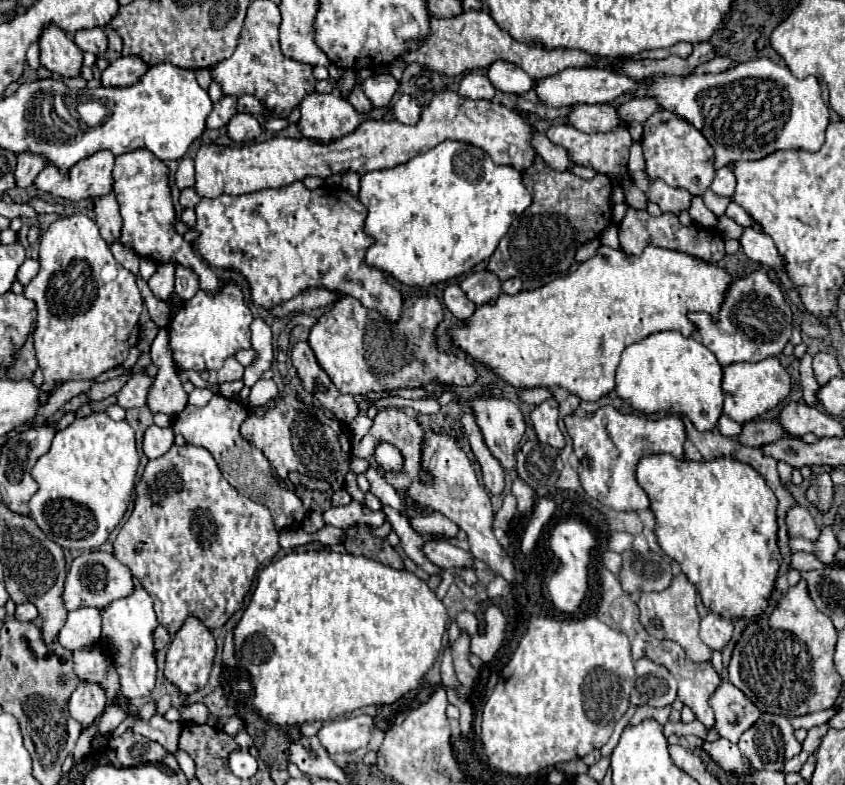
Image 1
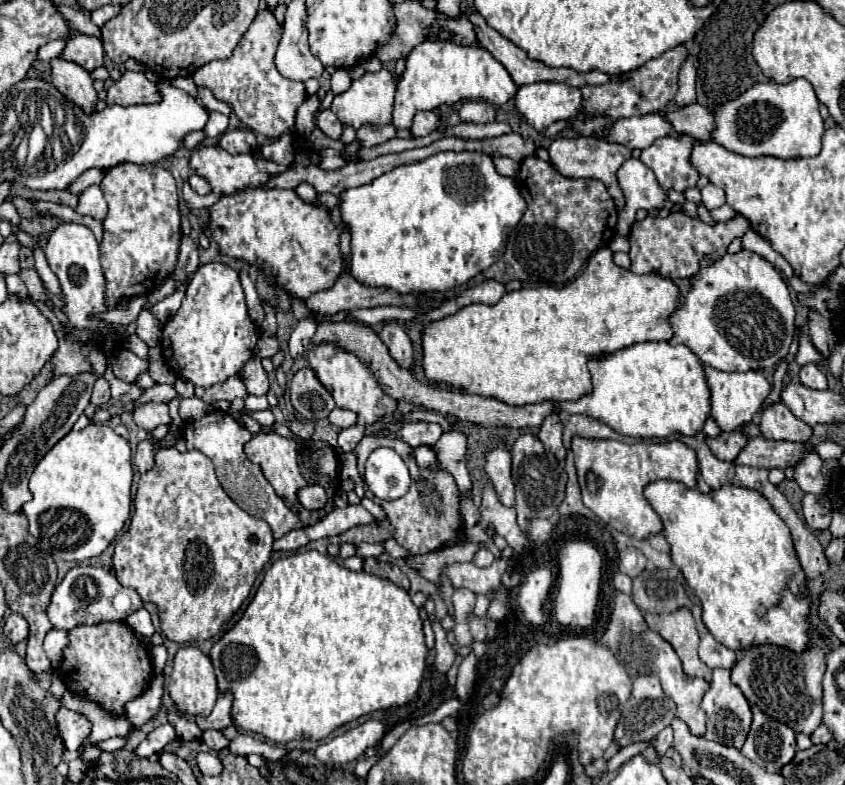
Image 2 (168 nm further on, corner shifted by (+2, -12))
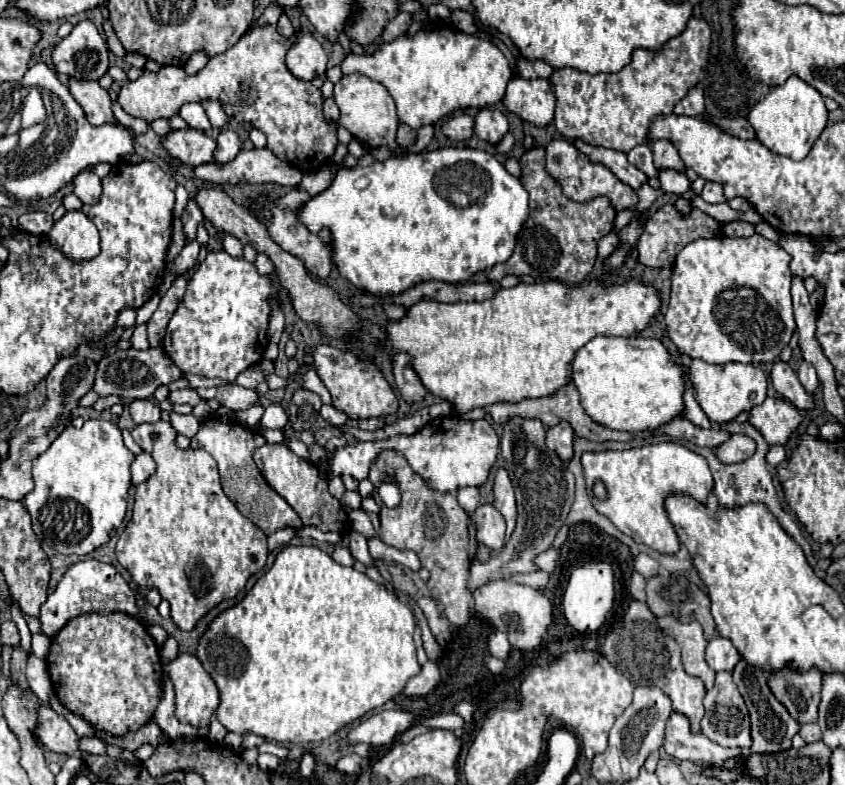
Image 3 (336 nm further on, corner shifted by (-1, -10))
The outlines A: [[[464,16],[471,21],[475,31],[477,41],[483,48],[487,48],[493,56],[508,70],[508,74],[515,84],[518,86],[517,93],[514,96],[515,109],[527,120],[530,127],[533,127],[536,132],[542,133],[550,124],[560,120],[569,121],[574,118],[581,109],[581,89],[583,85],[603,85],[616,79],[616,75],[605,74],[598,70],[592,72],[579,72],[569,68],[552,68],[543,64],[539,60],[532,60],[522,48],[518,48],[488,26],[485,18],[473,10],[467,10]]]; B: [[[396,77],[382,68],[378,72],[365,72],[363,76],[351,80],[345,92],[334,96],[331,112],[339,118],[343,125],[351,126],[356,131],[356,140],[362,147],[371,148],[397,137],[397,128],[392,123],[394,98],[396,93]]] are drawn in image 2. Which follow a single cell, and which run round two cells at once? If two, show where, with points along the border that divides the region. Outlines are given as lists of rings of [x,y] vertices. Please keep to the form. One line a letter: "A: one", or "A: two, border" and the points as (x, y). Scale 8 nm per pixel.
A: two, border (518, 86), (547, 80), (559, 81), (579, 88)
B: two, border (391, 123), (367, 123), (361, 125), (356, 131)

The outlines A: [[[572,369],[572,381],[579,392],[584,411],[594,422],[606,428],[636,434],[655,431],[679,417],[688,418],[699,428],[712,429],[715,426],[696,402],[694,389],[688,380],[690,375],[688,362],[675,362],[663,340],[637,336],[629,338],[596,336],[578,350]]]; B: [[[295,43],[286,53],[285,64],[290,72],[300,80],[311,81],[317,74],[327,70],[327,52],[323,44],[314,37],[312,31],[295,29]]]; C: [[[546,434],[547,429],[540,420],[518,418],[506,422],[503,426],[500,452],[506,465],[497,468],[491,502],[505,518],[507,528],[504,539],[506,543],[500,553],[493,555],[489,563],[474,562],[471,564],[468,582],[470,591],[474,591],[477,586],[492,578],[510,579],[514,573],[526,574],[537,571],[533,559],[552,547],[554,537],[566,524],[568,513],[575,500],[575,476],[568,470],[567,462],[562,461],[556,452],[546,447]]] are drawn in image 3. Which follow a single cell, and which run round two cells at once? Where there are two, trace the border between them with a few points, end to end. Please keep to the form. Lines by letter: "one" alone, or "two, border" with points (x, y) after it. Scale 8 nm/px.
A: two, border (687, 379), (685, 382), (686, 389), (683, 393), (683, 416)
B: one
C: two, border (505, 466), (514, 489), (516, 503), (516, 523), (507, 542)

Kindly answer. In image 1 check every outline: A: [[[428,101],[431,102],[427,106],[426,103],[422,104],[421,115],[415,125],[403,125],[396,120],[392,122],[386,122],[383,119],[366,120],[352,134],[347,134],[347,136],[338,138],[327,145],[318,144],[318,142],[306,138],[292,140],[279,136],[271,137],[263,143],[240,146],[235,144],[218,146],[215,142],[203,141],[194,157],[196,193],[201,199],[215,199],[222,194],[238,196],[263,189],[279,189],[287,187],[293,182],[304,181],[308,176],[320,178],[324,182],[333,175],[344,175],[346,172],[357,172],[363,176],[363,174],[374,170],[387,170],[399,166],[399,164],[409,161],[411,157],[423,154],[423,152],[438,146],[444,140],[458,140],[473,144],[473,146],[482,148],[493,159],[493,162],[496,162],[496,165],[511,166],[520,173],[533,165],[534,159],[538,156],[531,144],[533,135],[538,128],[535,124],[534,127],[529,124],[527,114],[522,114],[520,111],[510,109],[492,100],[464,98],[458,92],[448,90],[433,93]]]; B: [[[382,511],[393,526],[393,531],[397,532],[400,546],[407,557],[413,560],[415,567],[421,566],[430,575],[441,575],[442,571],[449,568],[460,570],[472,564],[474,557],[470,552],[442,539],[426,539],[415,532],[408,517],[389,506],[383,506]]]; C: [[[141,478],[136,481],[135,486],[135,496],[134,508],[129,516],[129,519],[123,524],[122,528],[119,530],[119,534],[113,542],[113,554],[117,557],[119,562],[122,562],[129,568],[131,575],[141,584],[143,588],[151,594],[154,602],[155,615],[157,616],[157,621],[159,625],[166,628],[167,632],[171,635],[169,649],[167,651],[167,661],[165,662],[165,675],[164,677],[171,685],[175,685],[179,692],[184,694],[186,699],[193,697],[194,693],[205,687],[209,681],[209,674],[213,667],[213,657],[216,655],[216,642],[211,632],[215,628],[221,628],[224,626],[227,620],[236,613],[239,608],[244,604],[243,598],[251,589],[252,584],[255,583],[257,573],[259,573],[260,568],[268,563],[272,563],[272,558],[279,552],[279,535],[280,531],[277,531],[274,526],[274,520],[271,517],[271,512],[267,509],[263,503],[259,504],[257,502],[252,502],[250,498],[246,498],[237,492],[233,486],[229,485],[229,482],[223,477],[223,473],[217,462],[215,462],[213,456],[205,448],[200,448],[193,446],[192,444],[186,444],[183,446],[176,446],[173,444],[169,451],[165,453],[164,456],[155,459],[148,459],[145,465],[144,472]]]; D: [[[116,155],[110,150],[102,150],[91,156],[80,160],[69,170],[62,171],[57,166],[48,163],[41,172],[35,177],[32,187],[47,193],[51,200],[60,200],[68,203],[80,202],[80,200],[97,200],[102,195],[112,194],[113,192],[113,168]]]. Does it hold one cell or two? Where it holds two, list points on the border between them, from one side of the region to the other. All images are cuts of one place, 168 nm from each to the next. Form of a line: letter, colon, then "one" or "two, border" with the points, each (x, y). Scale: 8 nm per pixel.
A: one
B: two, border (426, 539), (420, 547), (420, 551), (441, 571)
C: two, border (210, 631), (195, 615), (190, 614), (171, 636)
D: one

